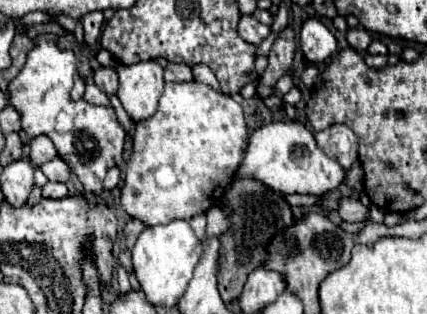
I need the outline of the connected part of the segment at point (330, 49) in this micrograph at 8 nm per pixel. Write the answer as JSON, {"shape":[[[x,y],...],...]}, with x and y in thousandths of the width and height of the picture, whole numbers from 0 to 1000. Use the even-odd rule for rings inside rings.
{"shape":[[[724,57],[710,76],[700,121],[705,121],[705,159],[728,204],[761,197],[789,166],[785,115],[742,57]]]}

